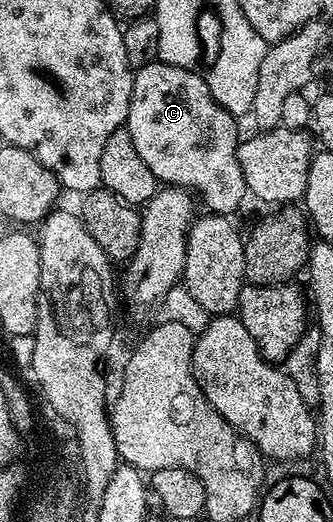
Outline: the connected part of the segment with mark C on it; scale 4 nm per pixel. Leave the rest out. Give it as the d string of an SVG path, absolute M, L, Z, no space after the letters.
M155 62L137 69L134 74L134 85L132 86L132 98L128 106L128 114L126 115L125 128L130 131L132 143L136 145L136 151L139 152L140 158L144 158L144 163L148 165L148 170L152 170L152 174L163 185L173 186L175 188L187 189L191 193L202 195L202 200L207 204L211 213L217 214L221 208L230 208L234 213L241 209L242 199L247 199L246 183L242 177L240 170L240 162L238 161L238 145L240 143L240 135L238 136L239 121L228 110L224 110L217 102L216 98L212 98L212 94L208 90L208 86L204 82L204 78L200 78L198 72L192 70L184 70L180 66L172 66Z

